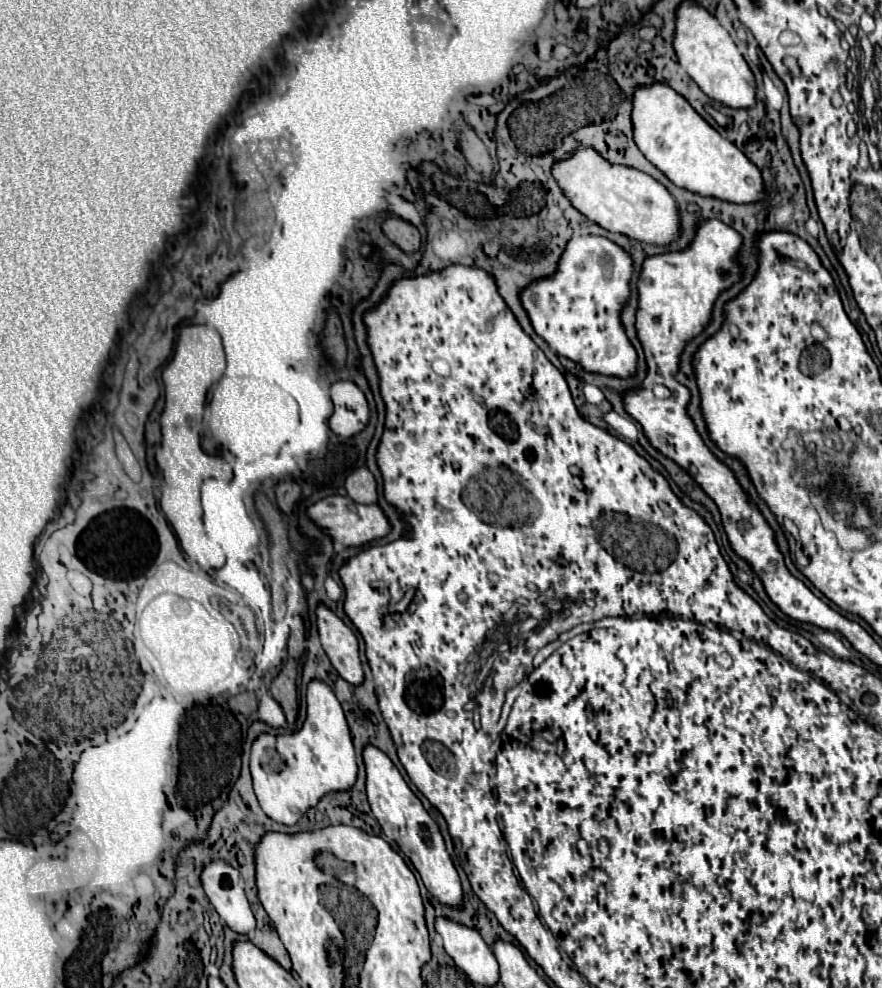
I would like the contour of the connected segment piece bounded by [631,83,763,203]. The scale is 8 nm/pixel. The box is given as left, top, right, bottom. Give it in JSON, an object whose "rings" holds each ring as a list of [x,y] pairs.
{"rings":[[[667,83],[635,87],[631,101],[631,125],[639,151],[677,187],[733,203],[763,199],[763,179],[759,169],[743,155],[743,151],[721,137],[687,103],[687,99]]]}

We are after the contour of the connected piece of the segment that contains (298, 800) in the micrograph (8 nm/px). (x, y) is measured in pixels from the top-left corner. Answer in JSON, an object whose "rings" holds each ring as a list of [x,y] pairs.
{"rings":[[[319,679],[307,685],[307,719],[299,733],[267,735],[261,733],[251,745],[249,769],[255,795],[263,811],[277,823],[293,825],[297,819],[331,791],[355,785],[357,763],[349,737],[349,727],[331,687]]]}

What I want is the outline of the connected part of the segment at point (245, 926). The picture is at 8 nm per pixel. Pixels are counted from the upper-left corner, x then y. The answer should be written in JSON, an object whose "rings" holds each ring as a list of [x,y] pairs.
{"rings":[[[215,859],[203,867],[201,885],[219,917],[233,931],[249,933],[255,929],[255,917],[251,913],[239,877],[239,871],[235,871],[229,863]]]}

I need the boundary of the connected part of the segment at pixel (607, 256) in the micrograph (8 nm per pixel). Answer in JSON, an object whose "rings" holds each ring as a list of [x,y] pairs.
{"rings":[[[577,235],[571,237],[567,247],[563,249],[555,273],[549,277],[533,279],[525,289],[519,291],[519,299],[531,319],[535,333],[545,339],[555,353],[581,363],[583,369],[591,373],[629,377],[635,373],[637,353],[621,327],[619,313],[629,297],[631,273],[631,257],[621,247],[599,235]]]}

